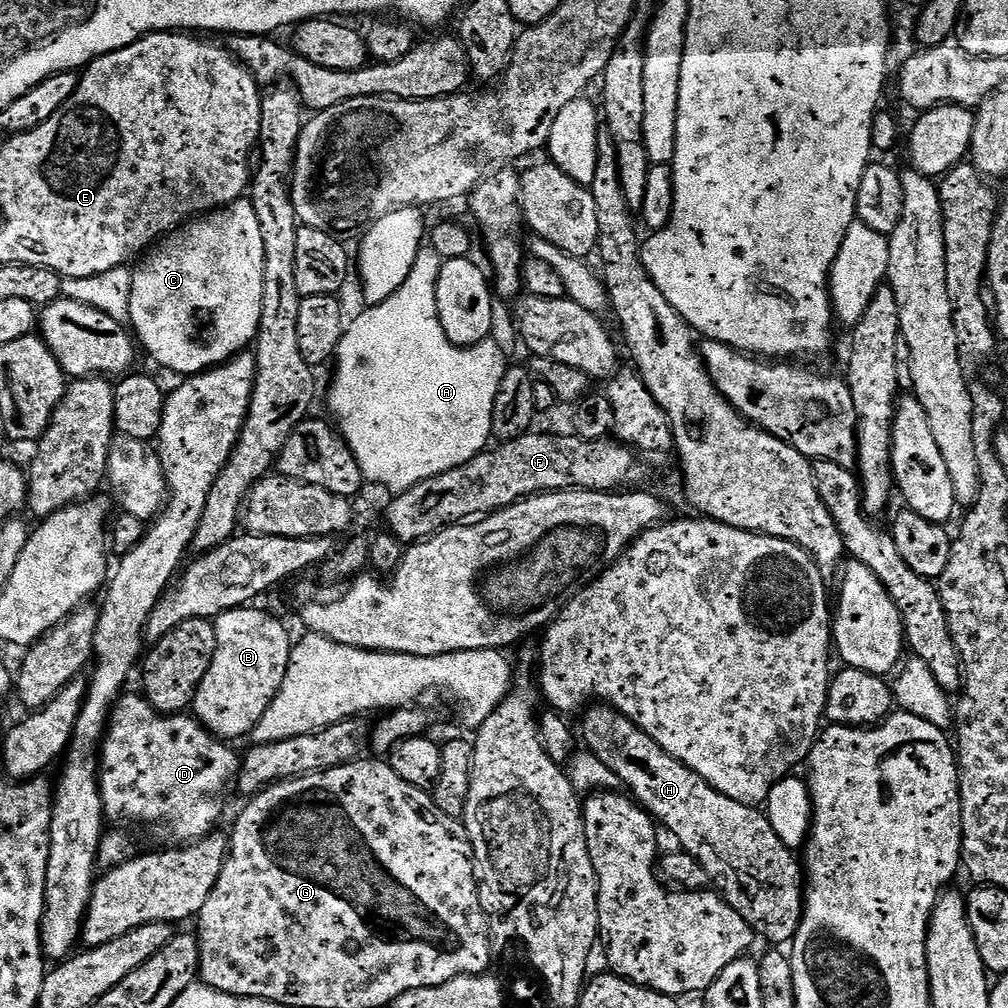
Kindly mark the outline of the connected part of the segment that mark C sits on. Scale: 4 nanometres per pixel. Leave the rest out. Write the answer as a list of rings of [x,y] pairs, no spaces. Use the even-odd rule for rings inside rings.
[[[241,198],[225,208],[189,219],[163,237],[140,262],[132,273],[130,328],[139,347],[143,351],[145,348],[162,367],[181,372],[184,378],[195,376],[217,364],[227,364],[255,341],[262,318],[264,251],[251,199]]]

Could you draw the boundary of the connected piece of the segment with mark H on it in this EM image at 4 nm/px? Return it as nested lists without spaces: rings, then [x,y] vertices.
[[[593,703],[583,709],[583,716],[587,751],[598,757],[616,775],[621,785],[625,784],[629,788],[625,789],[645,812],[655,817],[663,827],[664,824],[668,827],[669,834],[680,843],[677,845],[700,863],[702,870],[706,870],[711,887],[723,896],[731,908],[742,914],[753,933],[757,937],[765,936],[772,946],[784,946],[792,941],[800,919],[804,916],[806,876],[797,853],[784,845],[778,834],[774,834],[774,826],[770,826],[767,815],[759,807],[734,802],[734,798],[726,798],[726,794],[714,790],[710,782],[678,762],[678,758],[666,754],[666,750],[662,750],[662,746],[658,746],[658,742],[654,742],[650,734],[643,732],[634,721],[626,718],[626,714],[622,714],[611,704]]]

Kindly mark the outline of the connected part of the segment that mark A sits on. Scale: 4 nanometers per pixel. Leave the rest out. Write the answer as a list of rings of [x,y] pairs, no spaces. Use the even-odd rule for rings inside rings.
[[[421,247],[418,258],[414,258],[414,266],[410,270],[406,282],[402,282],[402,286],[398,286],[396,293],[390,298],[386,298],[386,302],[365,307],[363,309],[365,312],[361,316],[356,316],[353,320],[351,317],[334,357],[336,381],[333,382],[332,389],[328,392],[328,404],[332,407],[333,414],[336,415],[335,423],[338,425],[338,431],[358,458],[358,466],[362,466],[365,481],[372,483],[373,480],[374,483],[389,488],[389,493],[392,494],[410,490],[410,486],[414,486],[426,478],[434,478],[446,470],[454,470],[454,466],[462,466],[466,462],[470,462],[470,458],[485,451],[493,439],[492,411],[494,410],[494,398],[498,394],[498,386],[504,377],[506,367],[504,352],[498,345],[492,343],[487,346],[459,348],[450,342],[450,338],[446,338],[436,305],[436,287],[438,286],[441,263],[440,255],[432,247]]]

